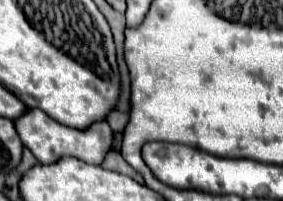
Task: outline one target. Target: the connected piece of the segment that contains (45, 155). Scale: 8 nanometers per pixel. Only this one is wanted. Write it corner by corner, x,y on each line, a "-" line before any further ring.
28,109
26,115
16,121
16,127
18,127
18,135
20,135
22,143
34,153
34,157
42,165
56,163
62,157
76,157
76,159
90,163
90,165
102,165
106,153
112,149
112,139
114,139
114,133
106,121
94,123
86,131
78,131
72,127
60,125
58,121
50,119
46,113
42,113
38,109

